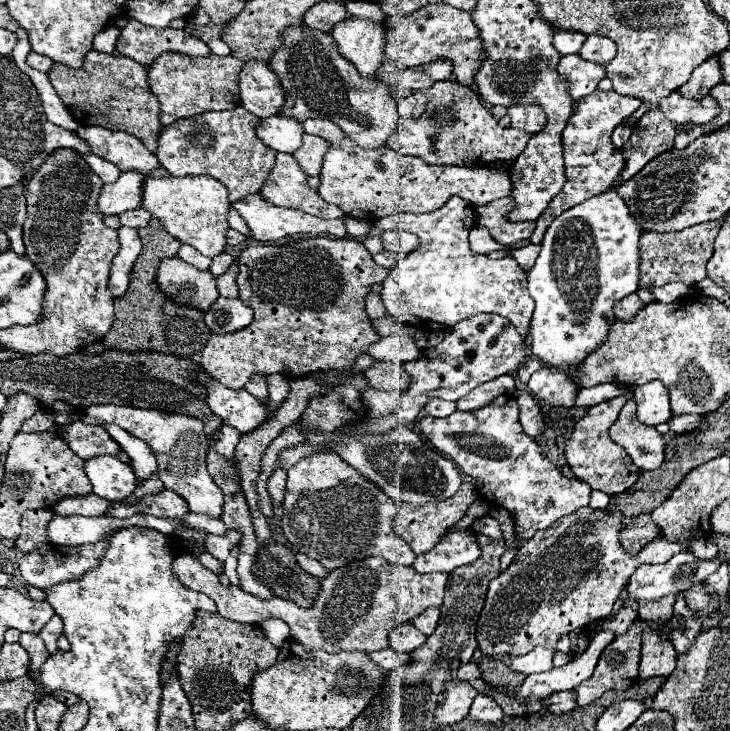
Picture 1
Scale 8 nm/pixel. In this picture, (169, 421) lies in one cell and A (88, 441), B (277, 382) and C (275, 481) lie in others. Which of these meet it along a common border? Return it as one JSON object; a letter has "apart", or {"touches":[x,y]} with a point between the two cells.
{"A":{"touches":[90,422]},"B":"apart","C":"apart"}

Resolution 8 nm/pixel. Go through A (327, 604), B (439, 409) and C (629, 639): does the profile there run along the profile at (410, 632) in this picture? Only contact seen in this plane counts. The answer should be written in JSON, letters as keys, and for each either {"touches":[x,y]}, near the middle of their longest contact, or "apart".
{"A":{"touches":[388,640]},"B":"apart","C":"apart"}

